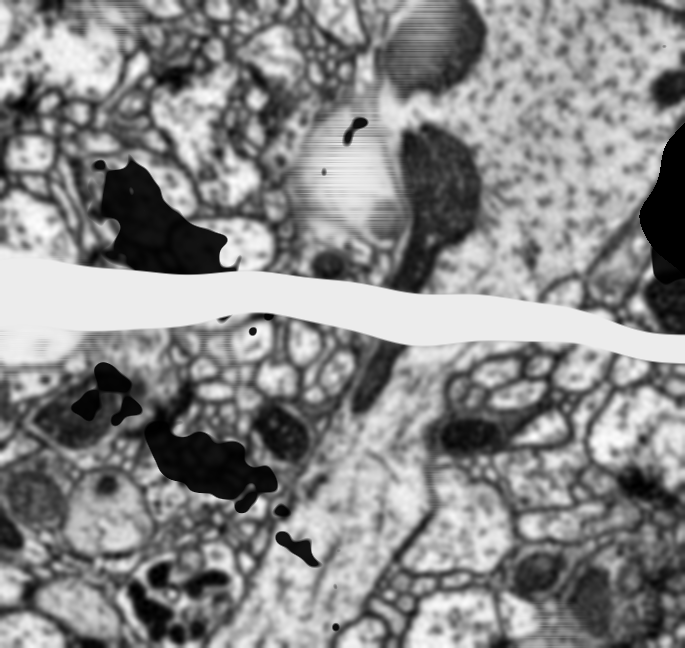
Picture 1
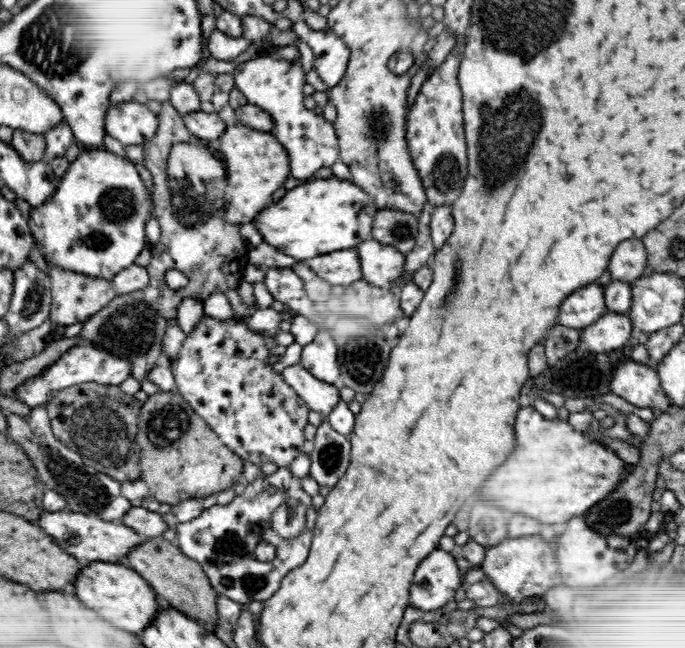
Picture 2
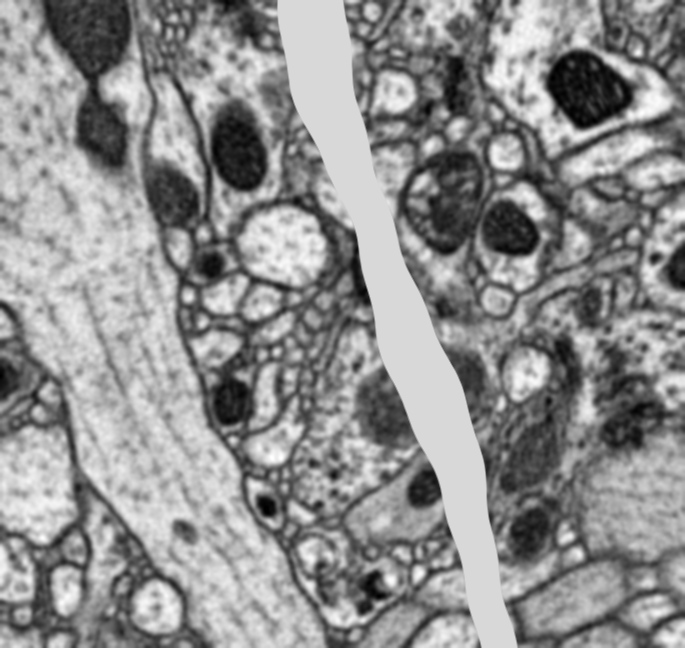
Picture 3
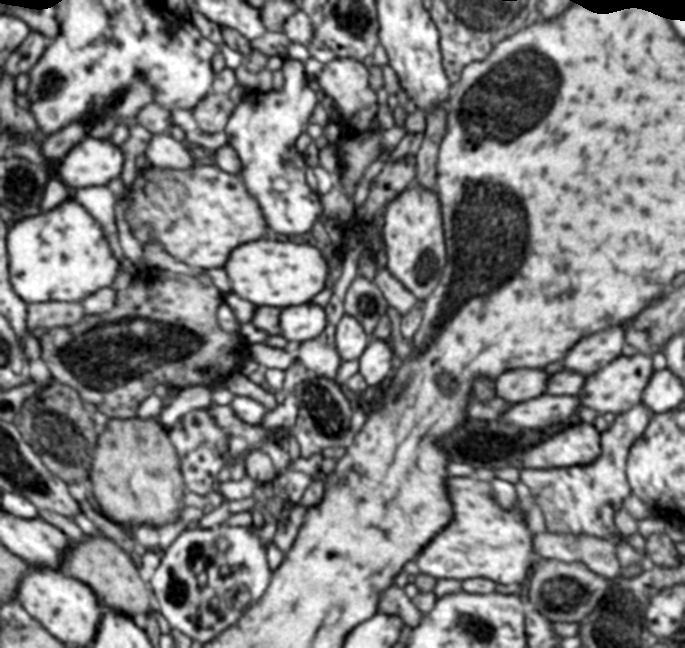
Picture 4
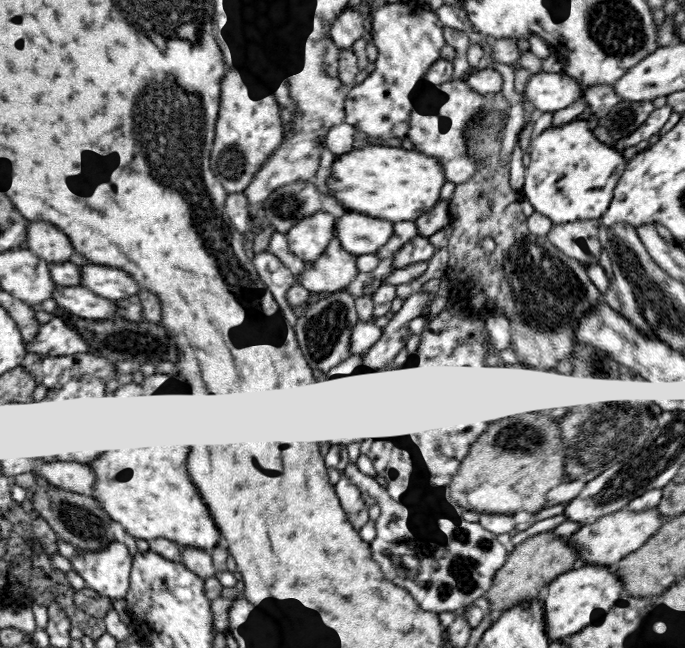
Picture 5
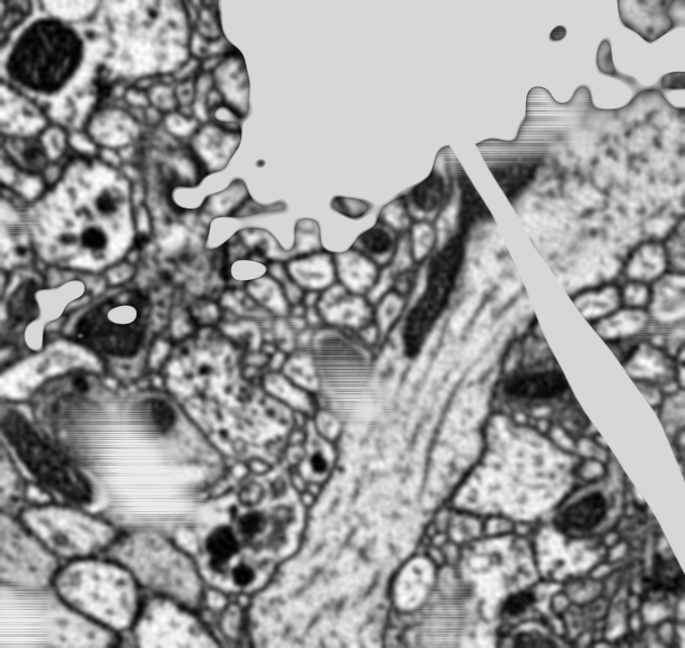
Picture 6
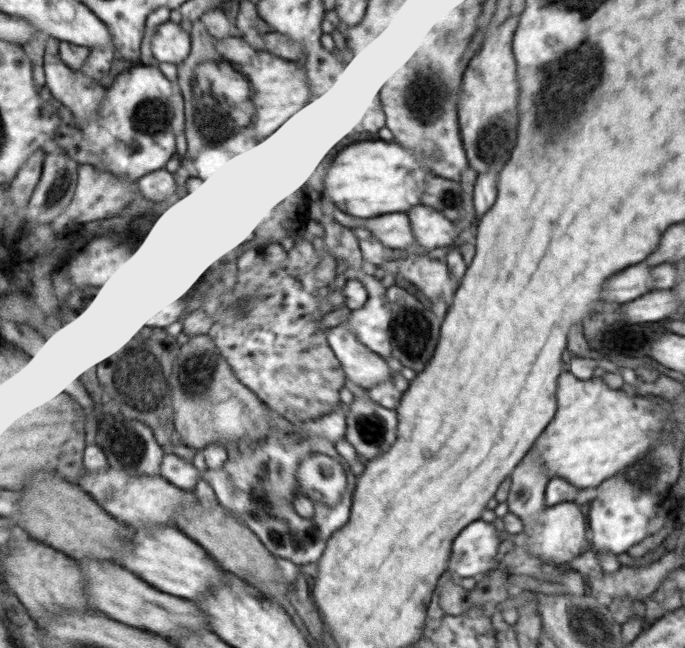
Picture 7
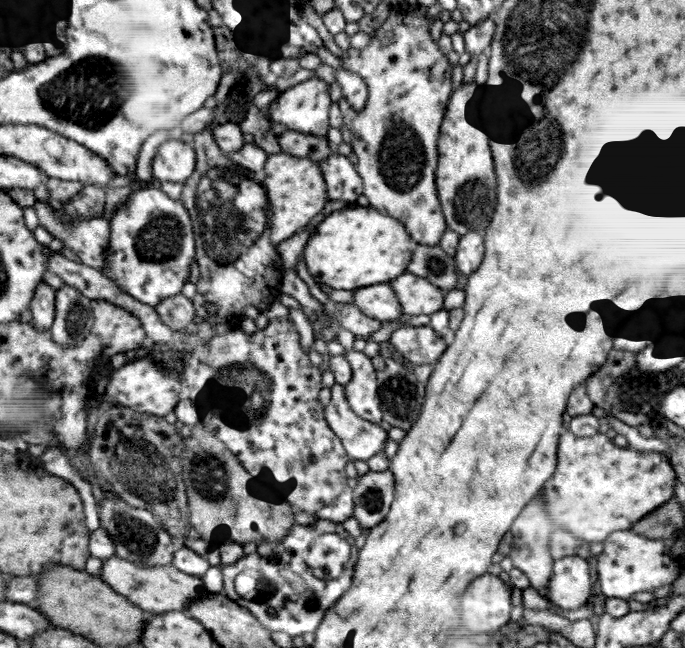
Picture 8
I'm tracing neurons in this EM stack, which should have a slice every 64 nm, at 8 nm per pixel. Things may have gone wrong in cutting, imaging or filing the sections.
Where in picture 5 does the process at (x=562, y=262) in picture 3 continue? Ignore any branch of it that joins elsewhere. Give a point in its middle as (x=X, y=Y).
(x=651, y=126)

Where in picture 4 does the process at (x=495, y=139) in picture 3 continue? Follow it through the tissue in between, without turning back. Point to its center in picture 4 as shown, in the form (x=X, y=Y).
(x=91, y=164)

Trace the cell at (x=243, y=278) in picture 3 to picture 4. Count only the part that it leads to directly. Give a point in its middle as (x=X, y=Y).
(x=351, y=341)

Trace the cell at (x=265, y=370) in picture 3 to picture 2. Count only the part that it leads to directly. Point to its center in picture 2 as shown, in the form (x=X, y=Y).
(x=319, y=357)

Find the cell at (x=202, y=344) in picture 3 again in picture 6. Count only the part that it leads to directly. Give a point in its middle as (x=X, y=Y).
(x=338, y=307)

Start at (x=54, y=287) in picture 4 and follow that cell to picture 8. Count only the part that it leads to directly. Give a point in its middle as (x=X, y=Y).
(x=151, y=240)

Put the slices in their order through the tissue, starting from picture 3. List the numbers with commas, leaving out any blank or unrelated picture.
3, 8, 7, 2, 6, 5, 1, 4

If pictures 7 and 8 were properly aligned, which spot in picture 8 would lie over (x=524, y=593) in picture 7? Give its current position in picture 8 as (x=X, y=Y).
(x=536, y=645)

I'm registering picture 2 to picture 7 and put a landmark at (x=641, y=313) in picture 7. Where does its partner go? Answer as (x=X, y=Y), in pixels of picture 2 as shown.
(x=605, y=338)

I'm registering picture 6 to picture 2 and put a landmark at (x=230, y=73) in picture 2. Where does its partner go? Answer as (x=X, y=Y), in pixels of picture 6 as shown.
(x=210, y=74)

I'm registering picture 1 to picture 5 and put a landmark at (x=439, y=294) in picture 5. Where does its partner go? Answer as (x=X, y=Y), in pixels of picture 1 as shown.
(x=179, y=412)

